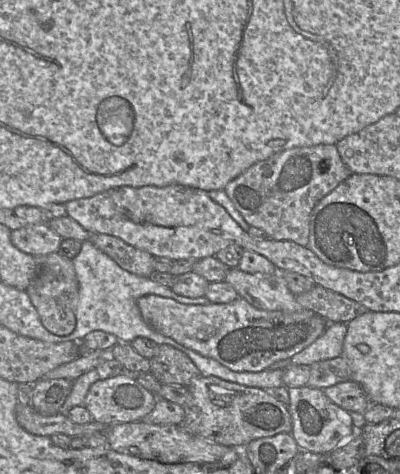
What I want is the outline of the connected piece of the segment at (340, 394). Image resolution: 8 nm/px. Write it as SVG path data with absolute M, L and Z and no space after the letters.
M346 381L323 389L324 394L347 412L363 414L371 402L363 388L355 381Z

